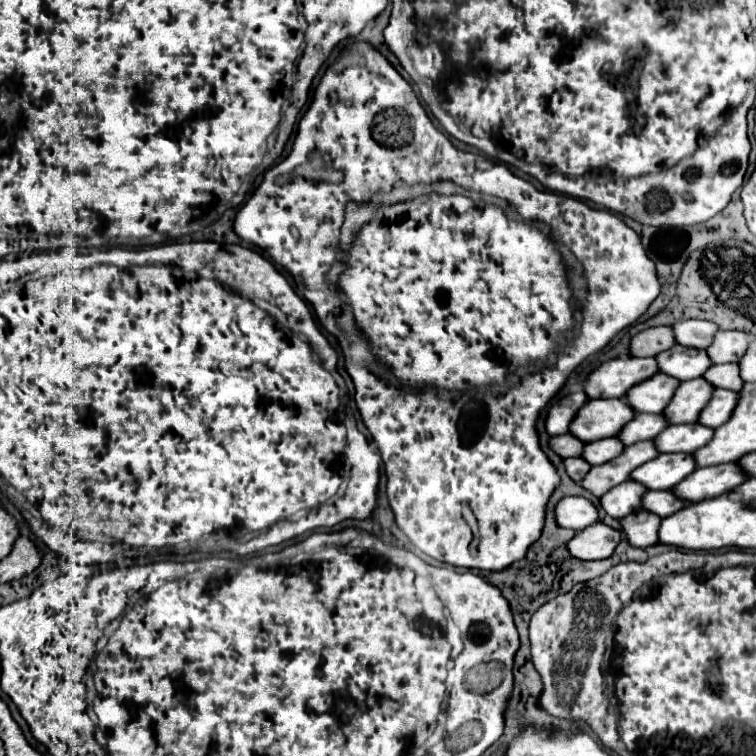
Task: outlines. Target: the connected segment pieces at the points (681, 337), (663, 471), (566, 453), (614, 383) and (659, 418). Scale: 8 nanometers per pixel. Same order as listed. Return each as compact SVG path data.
M683 320L671 326L677 344L687 346L687 348L707 348L707 344L711 344L715 332L719 328L715 328L715 324L707 322L707 320Z
M659 454L631 472L631 480L643 484L647 490L671 490L685 476L695 470L691 454Z
M561 434L549 440L549 448L561 456L561 458L571 458L571 456L579 456L579 452L583 452L583 442L575 440L571 434Z
M615 358L615 360L607 360L587 376L585 394L587 394L587 398L623 398L625 392L633 384L639 384L639 382L651 378L653 374L657 374L653 358Z
M637 414L617 432L617 438L623 446L631 446L641 440L653 440L667 426L669 424L663 420L663 414Z

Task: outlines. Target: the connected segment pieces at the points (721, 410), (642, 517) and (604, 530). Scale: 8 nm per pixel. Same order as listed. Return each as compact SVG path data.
M713 390L711 400L701 410L697 422L713 430L719 428L723 422L731 418L731 410L735 410L735 400L737 400L737 394L731 390Z
M635 510L633 514L621 518L619 524L631 546L647 548L647 546L657 544L657 530L661 524L659 516L647 510Z
M597 522L577 532L567 542L567 550L573 558L579 560L605 560L613 554L615 546L619 544L619 538L619 530L613 530L603 522Z

